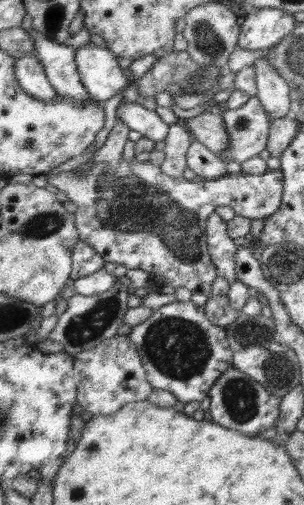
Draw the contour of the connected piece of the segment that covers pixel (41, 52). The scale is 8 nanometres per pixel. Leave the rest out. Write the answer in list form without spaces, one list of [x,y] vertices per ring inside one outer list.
[[[32,26],[26,33],[34,39],[35,56],[42,63],[45,75],[57,94],[72,102],[93,100],[80,79],[74,60],[75,50],[66,43],[58,44],[56,40],[48,40]]]

